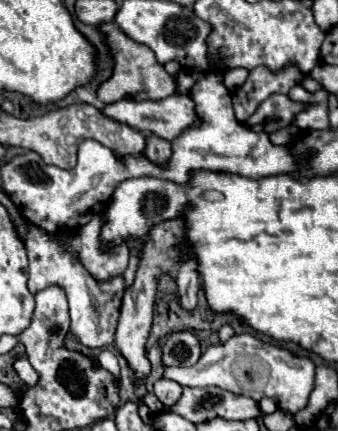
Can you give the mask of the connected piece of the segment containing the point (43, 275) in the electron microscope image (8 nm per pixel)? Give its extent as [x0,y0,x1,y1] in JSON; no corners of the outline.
[26,224,124,348]

